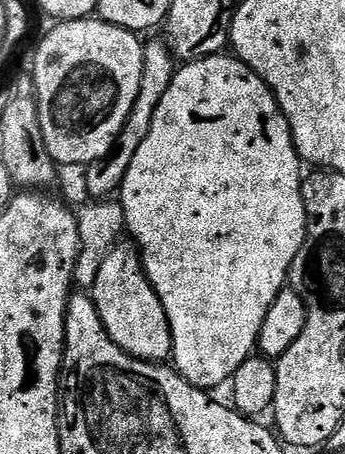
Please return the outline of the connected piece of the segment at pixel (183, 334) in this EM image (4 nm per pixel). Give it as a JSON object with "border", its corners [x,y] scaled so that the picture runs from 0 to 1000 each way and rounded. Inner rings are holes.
{"border":[[[623,121],[617,126],[586,126],[577,134],[554,134],[530,141],[507,159],[499,183],[487,192],[481,207],[475,207],[475,218],[464,218],[464,227],[452,236],[452,253],[441,253],[441,280],[429,280],[429,306],[417,306],[417,315],[406,315],[406,333],[394,333],[394,341],[383,350],[383,368],[371,368],[371,385],[359,385],[359,403],[348,419],[354,463],[365,476],[365,504],[371,513],[388,520],[383,531],[400,555],[412,562],[412,586],[423,590],[429,615],[441,623],[441,632],[452,641],[464,667],[475,667],[475,685],[487,694],[487,711],[493,714],[499,747],[504,749],[504,775],[499,780],[501,811],[516,815],[519,826],[536,839],[557,844],[574,857],[594,857],[600,861],[620,861],[629,848],[643,848],[652,839],[658,846],[675,833],[678,819],[696,808],[696,800],[707,800],[730,782],[748,753],[748,731],[777,694],[777,676],[788,676],[800,650],[832,626],[846,579],[858,570],[858,562],[887,524],[887,458],[881,456],[881,438],[875,436],[875,403],[881,396],[881,379],[875,381],[875,372],[881,374],[881,363],[852,322],[835,262],[817,251],[817,238],[809,236],[803,218],[794,216],[794,203],[759,181],[754,165],[742,165],[704,134],[693,134],[687,123],[655,123]]]}

